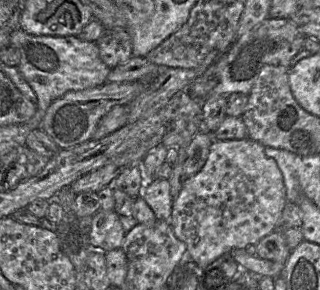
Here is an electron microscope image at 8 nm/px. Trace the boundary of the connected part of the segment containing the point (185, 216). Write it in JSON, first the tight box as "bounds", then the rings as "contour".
{"bounds":[169,138,287,270],"contour":[[[250,138],[215,140],[204,167],[188,177],[178,197],[172,203],[169,219],[175,236],[187,246],[186,258],[203,270],[225,253],[256,245],[275,230],[287,203],[282,173],[276,161],[265,154],[265,147]]]}

